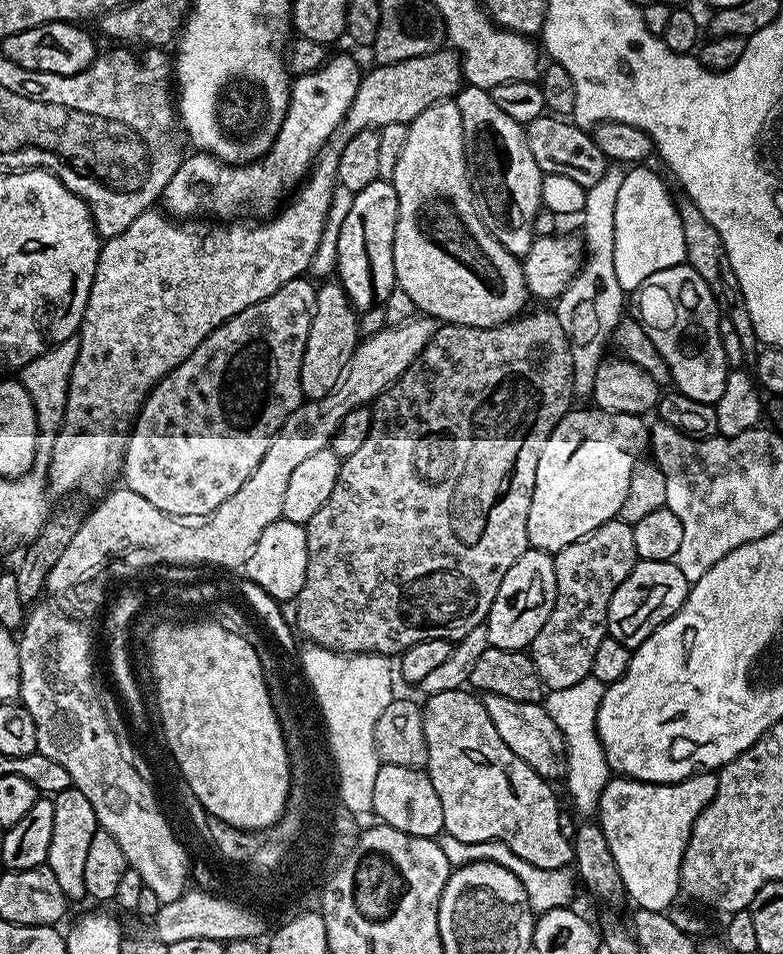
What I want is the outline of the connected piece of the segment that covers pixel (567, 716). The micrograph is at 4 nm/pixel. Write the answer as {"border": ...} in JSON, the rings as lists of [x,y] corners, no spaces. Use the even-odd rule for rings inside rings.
{"border":[[[590,675],[582,678],[582,682],[574,682],[574,686],[566,686],[566,690],[549,691],[543,701],[550,718],[554,718],[558,730],[562,730],[567,751],[566,785],[568,784],[568,796],[572,799],[571,807],[581,817],[584,815],[584,818],[591,817],[588,815],[591,812],[593,815],[599,809],[602,790],[606,788],[610,779],[606,754],[596,729],[598,706],[604,697],[605,687],[602,682],[598,682],[598,678]]]}

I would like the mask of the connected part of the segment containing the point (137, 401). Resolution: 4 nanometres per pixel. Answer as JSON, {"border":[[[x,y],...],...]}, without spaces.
{"border":[[[336,142],[328,143],[320,151],[320,155],[317,156],[316,162],[312,166],[312,171],[308,173],[303,183],[295,189],[294,195],[296,197],[292,201],[289,199],[279,209],[278,214],[256,222],[260,224],[220,222],[217,223],[220,224],[217,228],[207,228],[204,225],[207,223],[201,222],[196,218],[188,218],[183,222],[177,222],[173,217],[165,214],[163,211],[149,210],[138,214],[138,218],[134,218],[134,222],[130,222],[130,226],[126,226],[126,230],[122,234],[107,237],[101,243],[100,257],[98,258],[98,266],[96,267],[94,282],[90,290],[90,298],[86,302],[86,314],[84,315],[84,321],[80,324],[80,331],[78,333],[78,339],[80,341],[78,358],[74,362],[74,370],[68,379],[68,397],[66,398],[66,410],[64,411],[64,424],[59,432],[55,433],[54,440],[56,442],[52,448],[50,447],[48,491],[53,497],[68,496],[71,492],[85,492],[88,496],[98,495],[97,497],[99,497],[113,483],[111,480],[115,476],[117,479],[121,475],[124,466],[124,449],[128,445],[128,433],[135,421],[137,412],[144,405],[144,399],[156,387],[157,382],[175,370],[215,328],[222,326],[230,318],[237,316],[242,310],[246,310],[246,306],[254,306],[258,302],[270,298],[270,294],[274,294],[282,286],[286,286],[286,282],[301,279],[311,269],[312,259],[318,250],[318,246],[322,242],[322,234],[328,221],[330,202],[338,187],[336,171],[338,170],[339,157],[340,144]]]}

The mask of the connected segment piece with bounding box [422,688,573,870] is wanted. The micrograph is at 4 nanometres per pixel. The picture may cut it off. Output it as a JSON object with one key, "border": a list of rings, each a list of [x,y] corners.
{"border":[[[464,688],[442,690],[442,694],[434,694],[423,701],[422,711],[428,751],[426,771],[442,801],[444,832],[458,838],[458,842],[471,844],[501,840],[518,854],[518,858],[526,858],[530,866],[542,866],[542,870],[568,868],[573,863],[572,841],[562,838],[558,827],[562,804],[552,793],[553,785],[530,770],[530,766],[502,742],[498,730],[494,730],[494,722],[490,722],[490,714],[486,714],[483,699]]]}

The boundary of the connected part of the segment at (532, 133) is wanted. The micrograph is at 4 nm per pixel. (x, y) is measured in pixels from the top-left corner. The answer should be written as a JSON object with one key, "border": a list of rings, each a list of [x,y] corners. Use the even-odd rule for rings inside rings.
{"border":[[[545,114],[534,118],[526,126],[530,154],[534,154],[534,162],[538,162],[544,175],[558,174],[578,182],[588,189],[601,181],[610,167],[610,161],[604,151],[596,145],[595,139],[588,136],[581,125],[568,118],[561,118],[555,114]]]}

